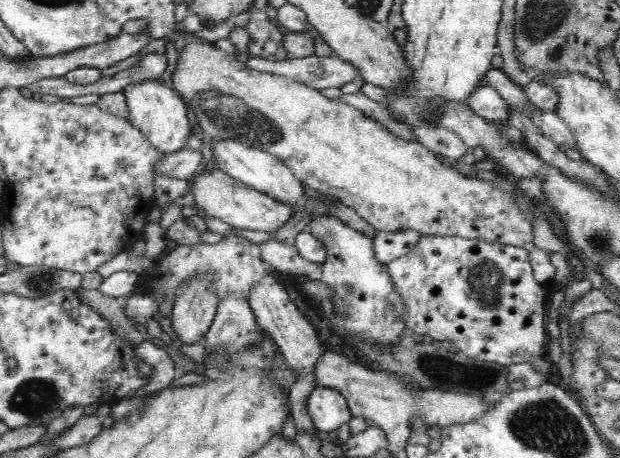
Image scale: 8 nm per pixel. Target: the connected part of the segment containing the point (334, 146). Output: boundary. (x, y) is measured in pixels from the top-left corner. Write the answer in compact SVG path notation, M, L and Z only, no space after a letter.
M184 32L185 37L183 42L181 40L175 41L179 45L180 57L177 61L174 72L172 73L173 82L172 87L180 93L186 106L192 109L195 113L195 119L199 124L199 127L204 131L206 136L215 137L216 139L239 139L242 143L247 143L252 147L258 147L264 151L270 152L275 155L280 161L284 162L284 165L288 166L293 172L293 175L297 177L304 184L318 190L318 192L326 195L334 195L340 203L346 207L350 207L352 210L358 213L359 217L362 217L365 221L372 224L377 231L397 231L400 229L414 229L419 231L421 236L442 236L442 237L460 237L462 239L478 239L487 243L498 243L503 245L512 245L515 247L522 247L526 249L531 259L531 266L534 270L534 275L538 283L547 284L551 280L555 279L554 265L548 257L548 253L545 250L538 249L534 245L534 219L532 215L524 213L524 209L514 203L514 195L518 195L516 187L517 183L514 183L516 177L513 179L510 177L500 177L500 185L498 183L486 183L478 177L472 177L460 173L453 166L446 166L446 164L441 163L437 156L430 152L426 147L422 146L420 143L411 140L406 140L388 130L386 126L382 123L375 121L368 117L361 109L357 107L352 107L348 103L344 103L338 99L330 99L317 89L312 89L304 84L292 81L290 78L271 74L266 72L259 72L246 67L244 62L236 60L234 55L217 48L214 43L209 43L206 40L197 38L196 36L188 32Z

